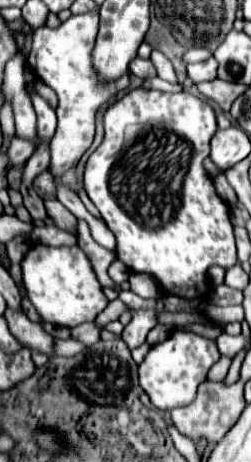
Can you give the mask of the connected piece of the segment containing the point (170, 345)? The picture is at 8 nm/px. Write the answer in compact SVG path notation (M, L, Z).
M172 331L166 341L154 345L140 365L140 385L148 393L152 405L158 409L170 411L176 407L184 407L194 401L198 385L206 379L210 367L220 359L220 351L216 341L204 339L192 331Z

